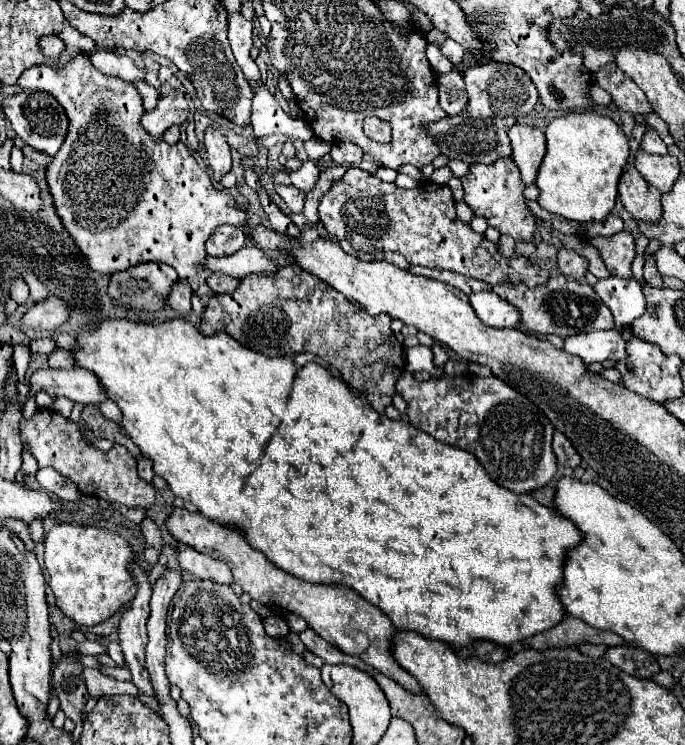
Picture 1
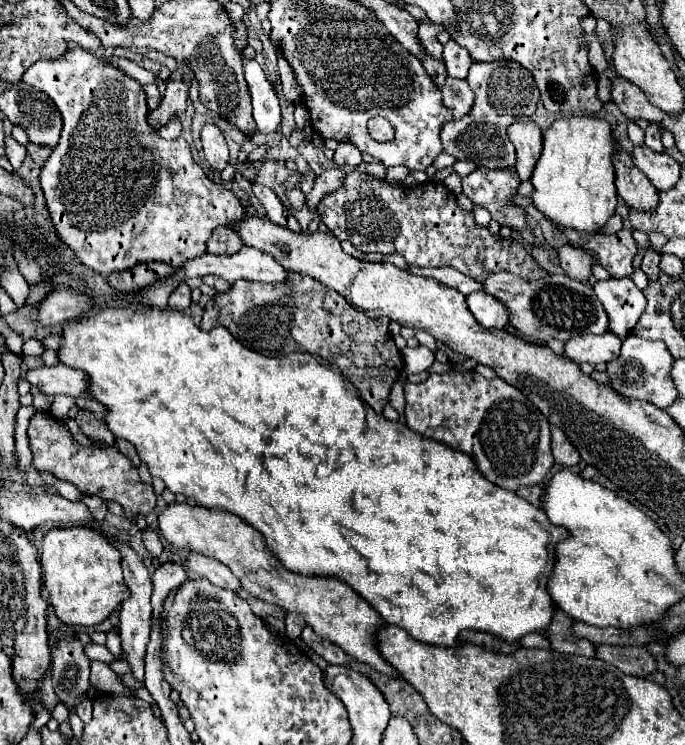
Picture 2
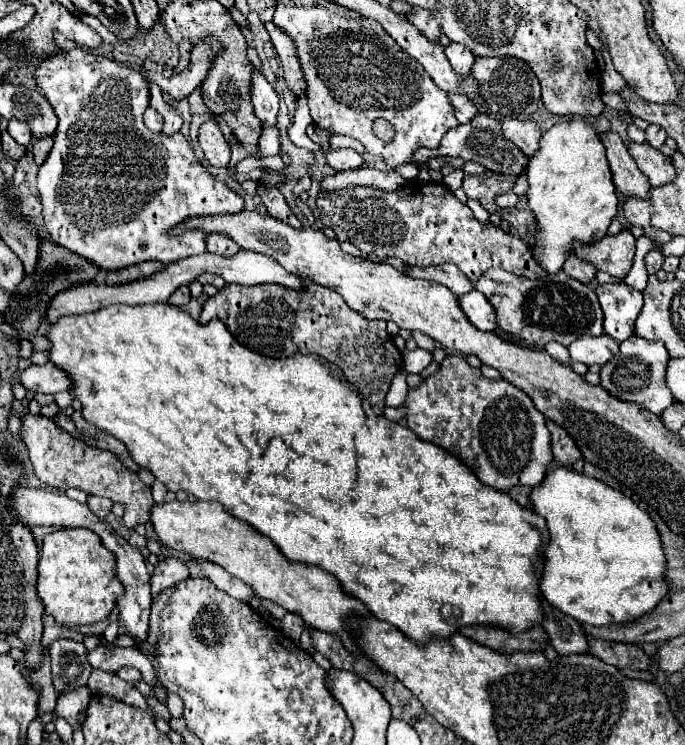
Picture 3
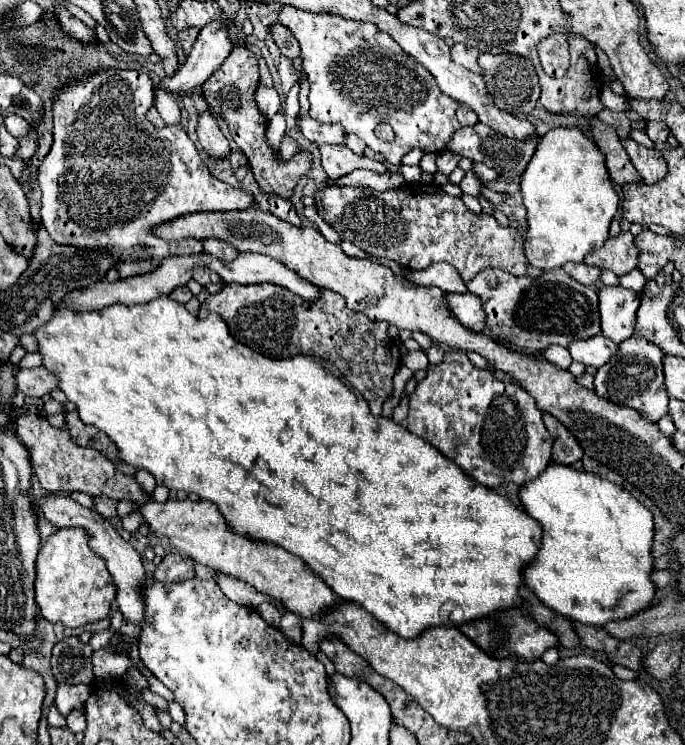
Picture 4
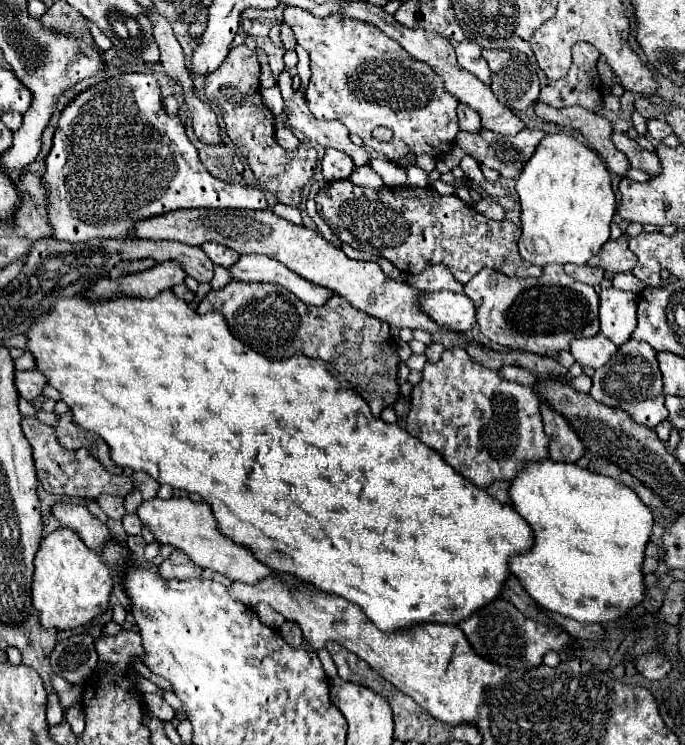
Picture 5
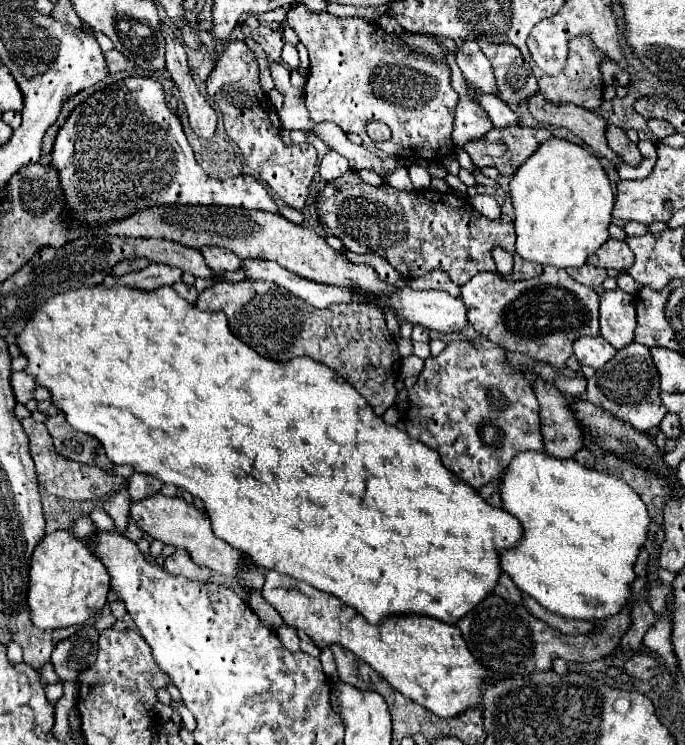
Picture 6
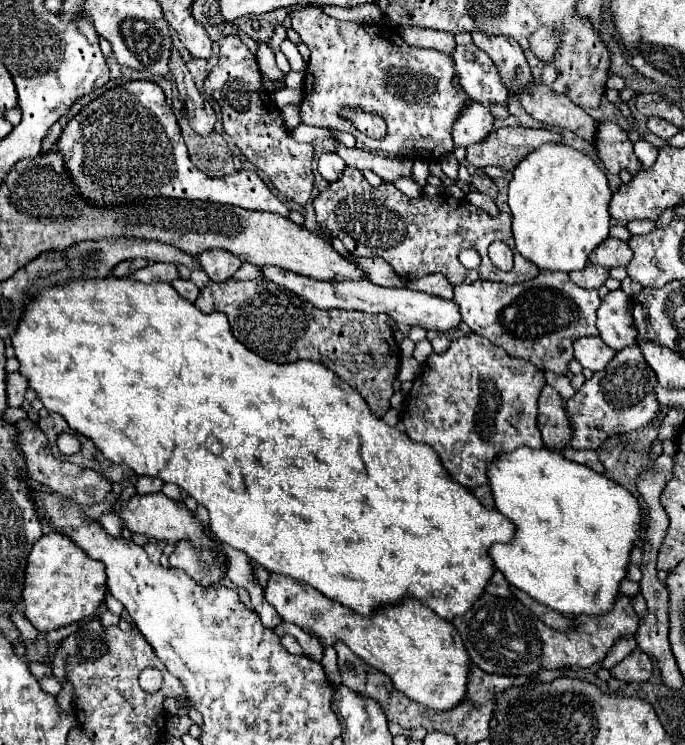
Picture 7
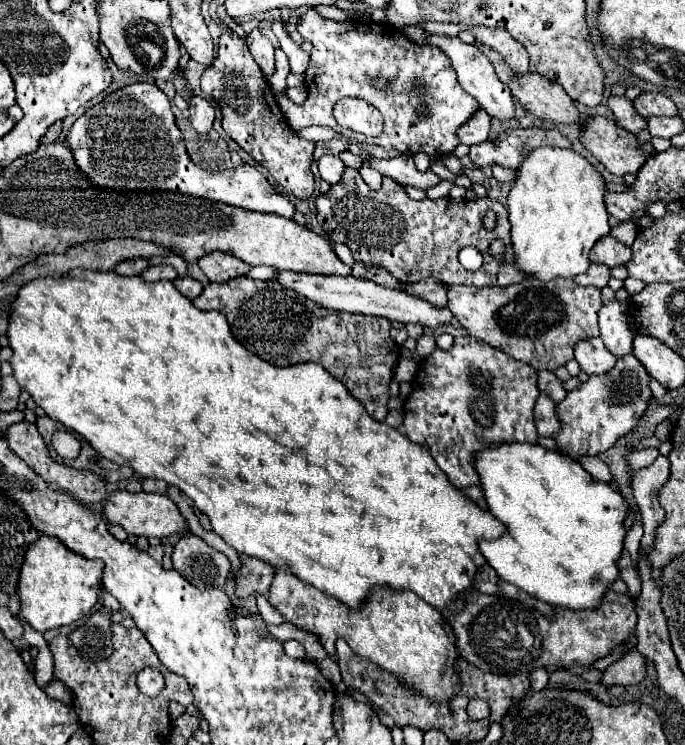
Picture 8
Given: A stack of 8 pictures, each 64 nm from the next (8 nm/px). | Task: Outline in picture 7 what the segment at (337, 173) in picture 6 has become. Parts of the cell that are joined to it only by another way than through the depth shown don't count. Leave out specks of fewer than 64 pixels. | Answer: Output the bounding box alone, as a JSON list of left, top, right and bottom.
[318,152,346,182]

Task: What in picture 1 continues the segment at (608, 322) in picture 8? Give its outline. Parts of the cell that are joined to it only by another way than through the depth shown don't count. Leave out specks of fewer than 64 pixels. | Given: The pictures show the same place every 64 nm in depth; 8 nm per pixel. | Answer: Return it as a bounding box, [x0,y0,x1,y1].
[594,276,646,330]

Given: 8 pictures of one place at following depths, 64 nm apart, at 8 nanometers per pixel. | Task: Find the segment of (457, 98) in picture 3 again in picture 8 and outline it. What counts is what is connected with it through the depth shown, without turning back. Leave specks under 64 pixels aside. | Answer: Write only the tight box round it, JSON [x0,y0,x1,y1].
[458,108,490,146]

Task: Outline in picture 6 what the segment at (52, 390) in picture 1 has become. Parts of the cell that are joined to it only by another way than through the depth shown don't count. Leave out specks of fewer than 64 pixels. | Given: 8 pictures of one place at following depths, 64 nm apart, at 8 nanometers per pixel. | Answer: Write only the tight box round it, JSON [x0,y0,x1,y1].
[12,372,36,404]

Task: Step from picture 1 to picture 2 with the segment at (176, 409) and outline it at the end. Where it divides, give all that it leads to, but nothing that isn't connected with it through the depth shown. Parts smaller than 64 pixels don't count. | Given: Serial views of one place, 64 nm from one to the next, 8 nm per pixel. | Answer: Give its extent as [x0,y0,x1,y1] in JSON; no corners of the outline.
[58,308,568,646]

